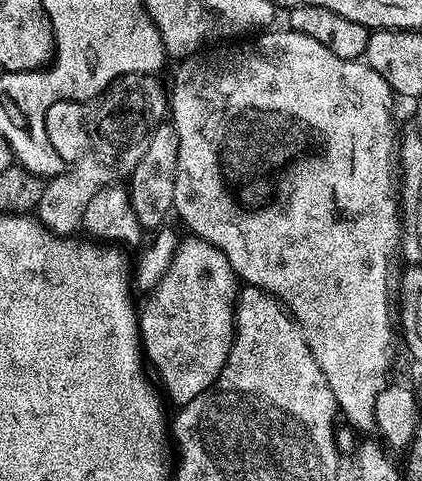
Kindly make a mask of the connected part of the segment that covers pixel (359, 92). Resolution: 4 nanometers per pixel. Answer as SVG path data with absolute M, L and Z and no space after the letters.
M265 31L260 35L254 36L254 41L249 39L241 39L236 43L221 43L215 47L206 48L204 51L198 51L192 56L184 58L180 62L181 65L177 69L177 74L173 77L173 89L171 85L171 96L168 98L167 105L171 110L171 124L173 130L177 132L179 139L179 163L177 164L177 174L175 175L175 199L173 200L173 208L176 216L181 216L183 224L189 228L188 232L192 236L203 239L207 243L211 243L211 247L219 247L219 251L223 251L223 255L227 255L227 263L231 263L231 267L237 272L238 278L245 285L255 285L258 289L264 289L272 297L276 297L286 309L289 310L297 326L303 331L303 339L307 339L307 347L311 347L311 355L315 355L315 363L319 363L319 367L323 371L323 375L327 375L327 383L331 387L331 391L337 400L338 410L349 421L357 421L361 416L368 414L373 403L379 393L387 385L385 380L385 372L393 365L393 344L398 344L399 333L395 328L395 289L389 286L389 280L398 272L397 269L397 248L401 245L401 209L397 206L397 175L399 176L399 140L397 141L397 125L393 122L393 101L395 102L395 94L390 89L389 84L383 79L383 75L376 73L372 67L366 65L364 60L358 59L339 59L339 55L335 55L335 51L327 51L327 47L323 47L323 43L319 43L319 39L311 39L302 33L292 31L284 31L285 33L273 33L274 31Z

